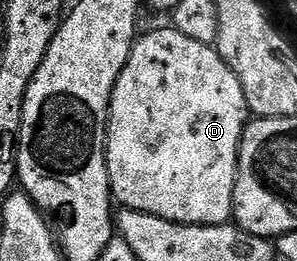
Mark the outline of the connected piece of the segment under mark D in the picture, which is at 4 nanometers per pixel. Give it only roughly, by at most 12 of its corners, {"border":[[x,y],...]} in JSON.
{"border":[[174,28],[113,88],[114,201],[226,227],[241,80]]}

